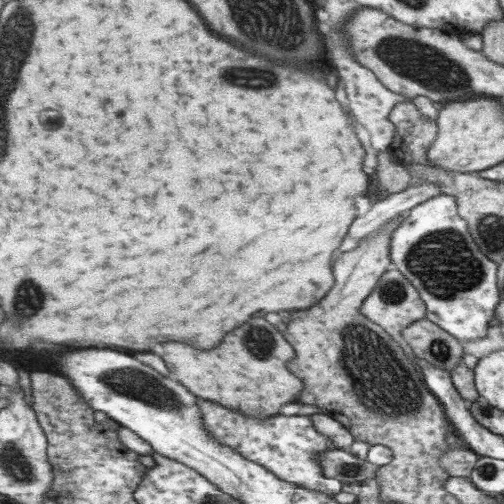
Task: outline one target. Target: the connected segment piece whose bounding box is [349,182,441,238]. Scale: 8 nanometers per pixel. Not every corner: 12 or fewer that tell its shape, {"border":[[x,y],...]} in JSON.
{"border":[[408,184],[378,195],[349,228],[352,238],[374,232],[396,214],[441,194],[439,184]]}

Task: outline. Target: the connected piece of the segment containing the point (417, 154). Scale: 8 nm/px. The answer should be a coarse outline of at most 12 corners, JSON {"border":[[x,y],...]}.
{"border":[[410,101],[388,116],[395,129],[387,148],[403,167],[434,166],[428,148],[440,130]]}

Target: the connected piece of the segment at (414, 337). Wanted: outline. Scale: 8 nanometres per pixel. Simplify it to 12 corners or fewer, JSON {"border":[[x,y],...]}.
{"border":[[425,318],[401,329],[412,356],[450,372],[463,355],[451,334]]}

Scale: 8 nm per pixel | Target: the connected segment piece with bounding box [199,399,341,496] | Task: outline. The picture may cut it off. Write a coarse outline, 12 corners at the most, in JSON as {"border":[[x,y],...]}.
{"border":[[200,399],[209,435],[297,486],[335,496],[311,416],[256,420]]}

